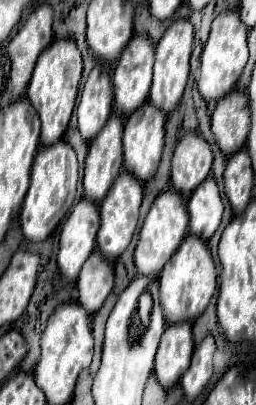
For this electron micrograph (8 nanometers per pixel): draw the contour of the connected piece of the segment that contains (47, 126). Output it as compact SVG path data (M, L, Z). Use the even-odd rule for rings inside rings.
M72 38L54 40L40 54L40 60L36 62L36 68L34 68L34 74L32 74L26 94L28 94L28 100L32 102L32 106L40 114L40 120L42 120L40 142L44 146L58 142L62 138L64 130L68 128L68 122L70 122L70 116L74 110L74 102L78 96L80 78L82 78L82 56L80 56L80 50Z

